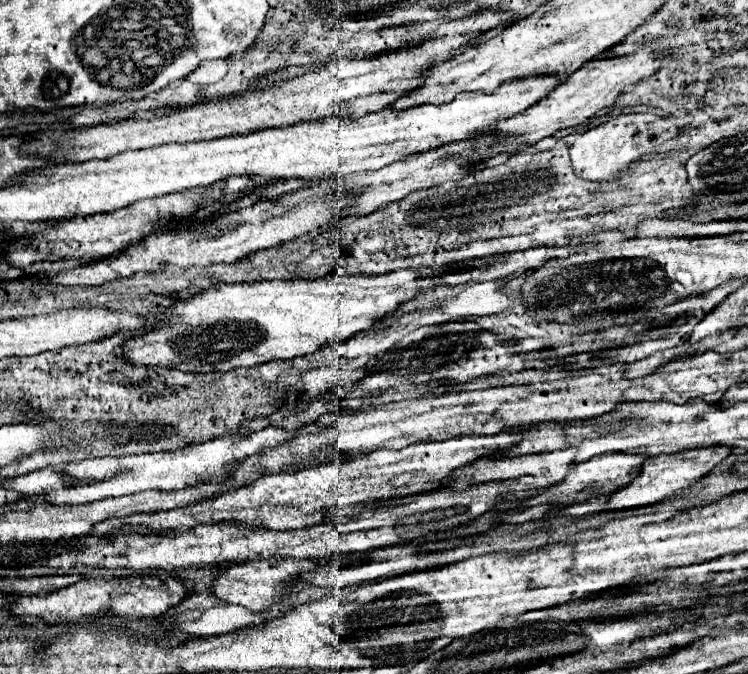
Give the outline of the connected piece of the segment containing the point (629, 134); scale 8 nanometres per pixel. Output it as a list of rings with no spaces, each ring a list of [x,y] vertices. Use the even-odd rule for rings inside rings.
[[[633,113],[621,114],[609,122],[603,122],[597,128],[590,127],[575,133],[581,134],[578,135],[573,146],[566,144],[562,138],[559,138],[560,140],[556,144],[556,146],[565,144],[569,149],[569,154],[571,147],[570,159],[575,174],[579,178],[593,180],[593,182],[613,182],[621,176],[621,172],[625,172],[629,168],[631,162],[639,160],[643,154],[653,152],[661,144],[677,138],[679,128],[673,128],[669,118],[661,118],[652,113]],[[641,132],[645,132],[645,134],[641,134]]]

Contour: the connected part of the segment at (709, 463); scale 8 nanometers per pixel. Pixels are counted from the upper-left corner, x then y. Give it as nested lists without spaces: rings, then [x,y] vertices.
[[[711,446],[707,448],[695,448],[695,450],[681,450],[675,454],[659,454],[659,456],[649,456],[645,458],[641,472],[635,476],[633,482],[629,482],[625,488],[619,488],[609,496],[609,502],[621,502],[621,508],[607,510],[607,512],[617,512],[619,516],[635,516],[643,514],[645,506],[651,506],[655,502],[667,500],[671,496],[677,496],[683,488],[693,486],[701,476],[711,472],[723,458],[732,453],[727,446]]]

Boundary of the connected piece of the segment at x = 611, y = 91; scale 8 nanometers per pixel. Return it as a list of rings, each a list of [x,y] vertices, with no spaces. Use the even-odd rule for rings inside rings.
[[[643,48],[627,58],[611,58],[611,60],[591,60],[573,72],[565,82],[561,82],[545,100],[529,106],[521,114],[515,114],[501,124],[497,124],[495,132],[509,132],[509,136],[521,136],[523,144],[535,144],[545,136],[553,136],[561,128],[579,126],[587,118],[595,116],[601,108],[613,106],[615,98],[627,84],[637,84],[641,78],[651,76],[661,68],[661,62],[653,54],[651,48]]]

